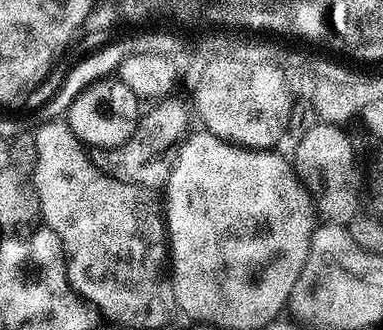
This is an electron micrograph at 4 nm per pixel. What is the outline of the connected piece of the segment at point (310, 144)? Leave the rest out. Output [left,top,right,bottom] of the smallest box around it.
[292,124,360,222]

